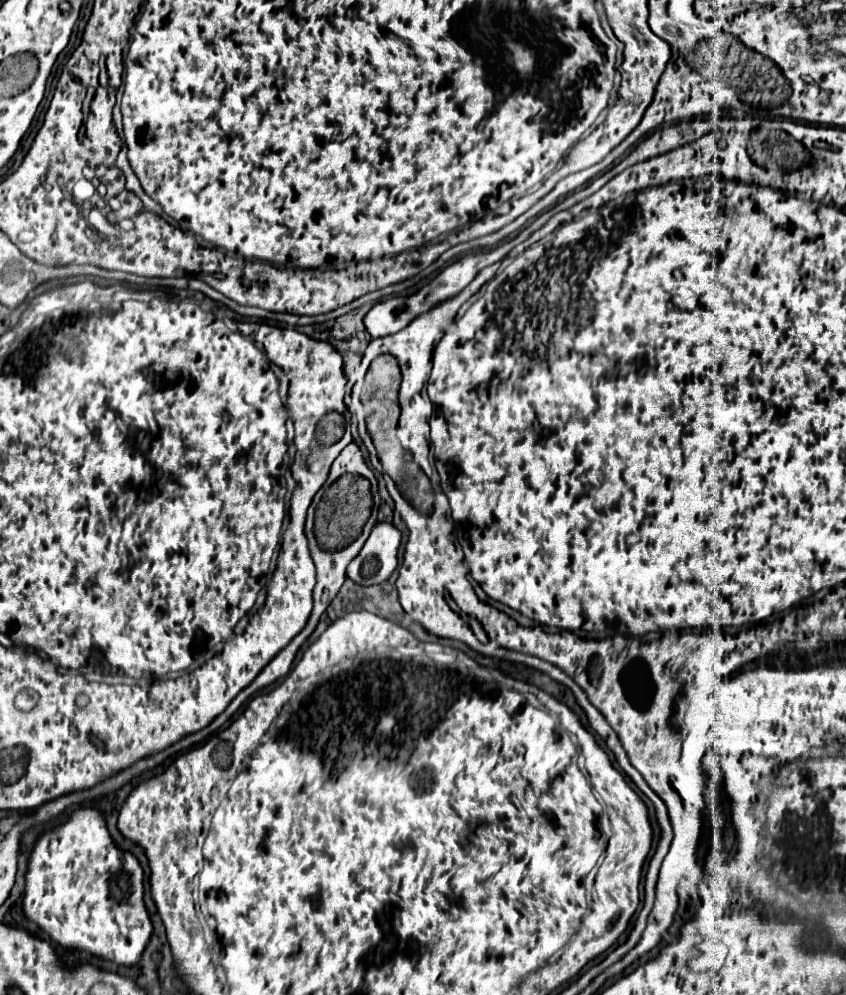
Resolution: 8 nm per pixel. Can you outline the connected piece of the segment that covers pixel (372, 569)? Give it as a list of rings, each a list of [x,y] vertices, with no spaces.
[[[376,522],[358,556],[348,564],[348,578],[356,584],[382,584],[398,566],[402,532],[392,522]]]

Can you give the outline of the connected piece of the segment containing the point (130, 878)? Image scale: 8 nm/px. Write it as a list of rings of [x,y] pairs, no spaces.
[[[78,808],[62,824],[38,838],[29,858],[22,910],[30,922],[64,950],[86,950],[118,966],[138,964],[154,932],[144,904],[144,868],[132,852],[116,846],[106,828],[104,812],[98,808]]]

